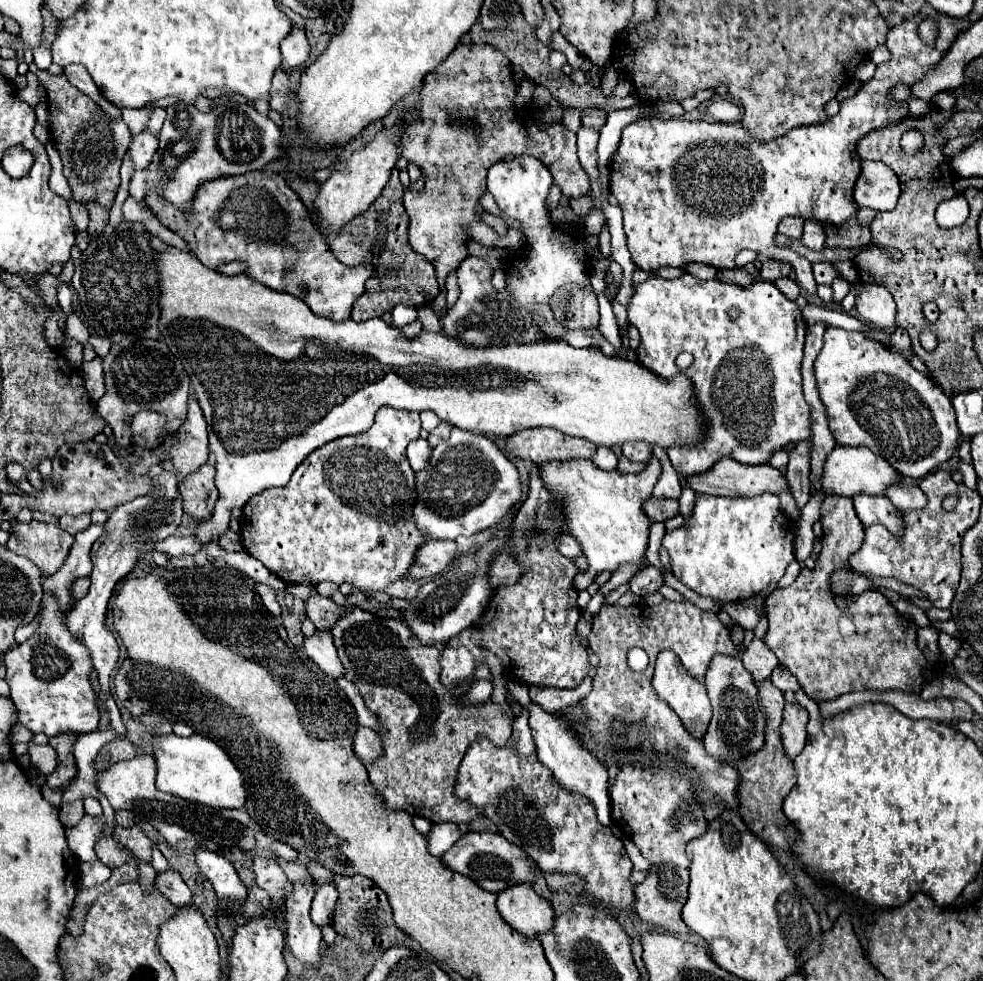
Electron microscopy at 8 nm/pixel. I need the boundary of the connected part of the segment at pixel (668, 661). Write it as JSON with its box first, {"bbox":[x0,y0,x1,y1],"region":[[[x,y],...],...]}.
{"bbox":[653,650,711,740],"region":[[[665,650],[657,656],[657,664],[655,664],[655,676],[653,676],[653,688],[657,692],[657,696],[661,700],[665,700],[669,704],[671,710],[675,710],[675,714],[679,716],[679,720],[683,722],[685,730],[701,740],[707,732],[707,724],[711,720],[711,704],[709,704],[709,698],[707,698],[707,690],[705,690],[705,684],[695,680],[693,676],[687,676],[687,670],[679,664],[679,658]]]}

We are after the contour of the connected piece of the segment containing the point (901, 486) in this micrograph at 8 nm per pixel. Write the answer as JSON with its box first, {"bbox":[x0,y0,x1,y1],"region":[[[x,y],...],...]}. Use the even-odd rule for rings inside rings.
{"bbox":[885,480,927,510],"region":[[[905,480],[891,484],[885,490],[885,496],[893,502],[897,510],[919,510],[927,502],[927,498],[923,498],[923,492],[915,484],[911,486]]]}

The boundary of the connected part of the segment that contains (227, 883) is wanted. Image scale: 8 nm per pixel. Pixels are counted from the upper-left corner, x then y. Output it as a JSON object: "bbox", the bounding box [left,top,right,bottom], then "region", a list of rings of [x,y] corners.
{"bbox":[195,850,247,908],"region":[[[197,850],[195,858],[197,858],[199,870],[213,884],[221,908],[225,908],[225,900],[243,900],[247,896],[247,892],[245,892],[247,888],[239,880],[239,876],[229,860],[225,860],[223,856],[217,856],[215,852],[209,852],[209,850]]]}

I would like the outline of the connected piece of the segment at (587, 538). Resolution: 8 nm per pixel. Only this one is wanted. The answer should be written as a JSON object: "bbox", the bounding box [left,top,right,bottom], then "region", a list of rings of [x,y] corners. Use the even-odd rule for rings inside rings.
{"bbox":[541,458,663,590],"region":[[[651,458],[647,468],[639,474],[619,474],[617,470],[605,472],[597,468],[591,460],[571,460],[571,462],[549,462],[541,468],[541,478],[545,486],[563,504],[569,532],[583,544],[589,568],[577,574],[573,584],[577,590],[591,586],[597,574],[603,570],[615,572],[621,564],[645,562],[651,520],[643,512],[643,504],[651,498],[653,486],[659,480],[663,468],[659,458]]]}

